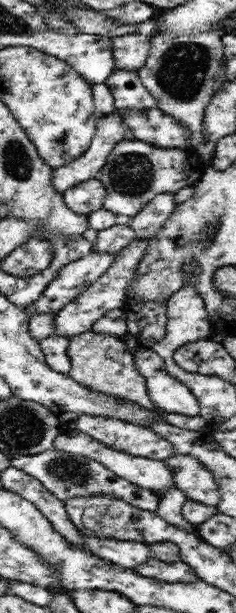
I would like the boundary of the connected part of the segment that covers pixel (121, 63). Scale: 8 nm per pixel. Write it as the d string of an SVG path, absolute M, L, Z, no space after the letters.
M132 34L112 38L112 41L118 71L139 73L145 68L146 60L152 54L152 39Z

